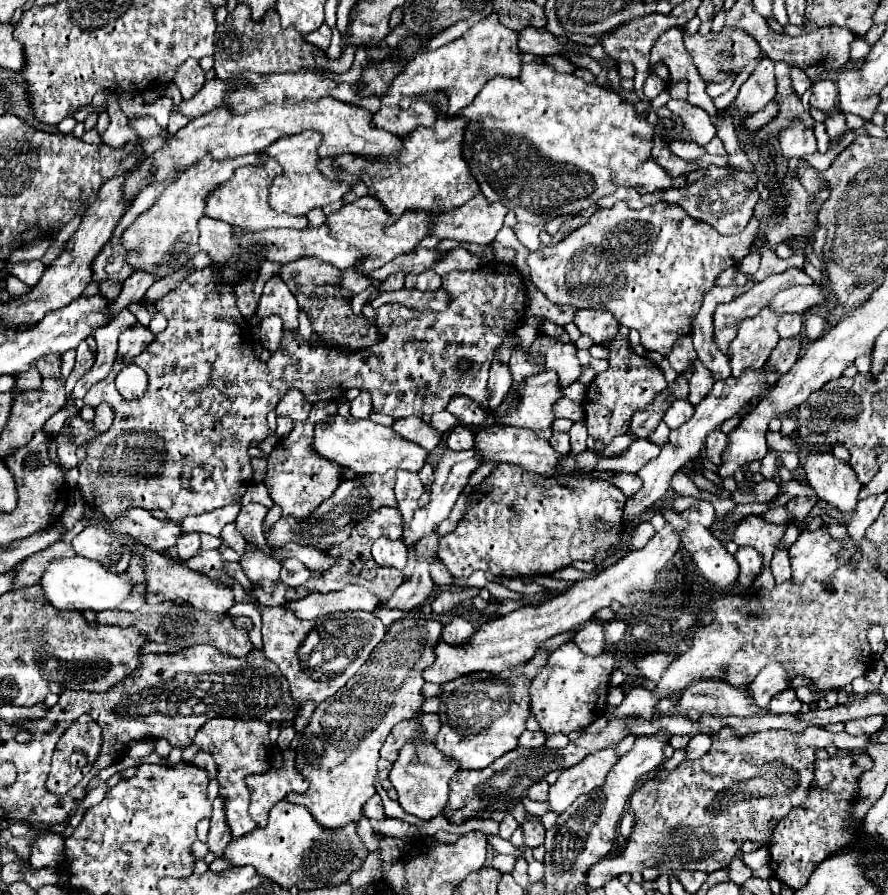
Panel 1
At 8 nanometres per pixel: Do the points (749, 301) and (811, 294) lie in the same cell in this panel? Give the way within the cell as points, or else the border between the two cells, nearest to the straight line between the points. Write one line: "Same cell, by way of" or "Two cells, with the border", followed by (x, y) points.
Two cells, with the border (766, 308), (767, 303), (769, 303), (769, 301), (777, 293), (780, 293), (781, 291), (788, 289), (789, 287), (814, 284)

